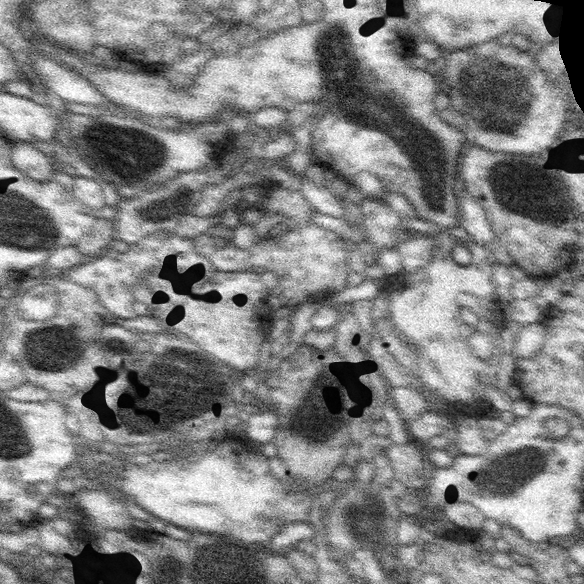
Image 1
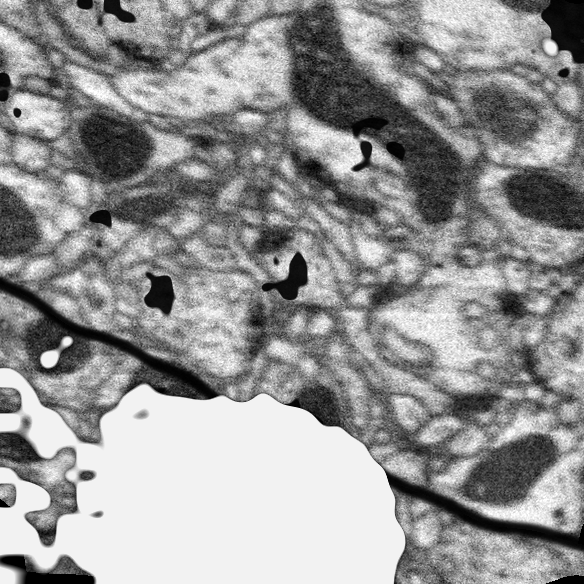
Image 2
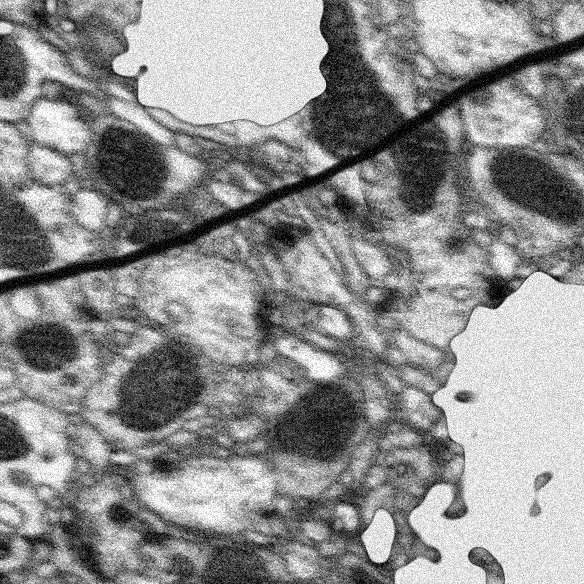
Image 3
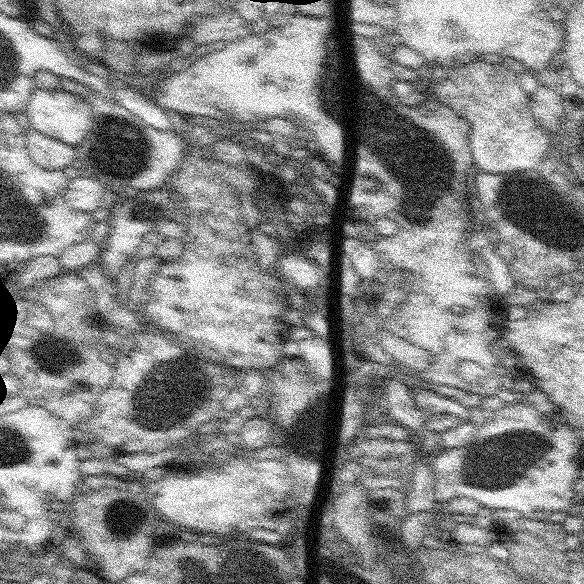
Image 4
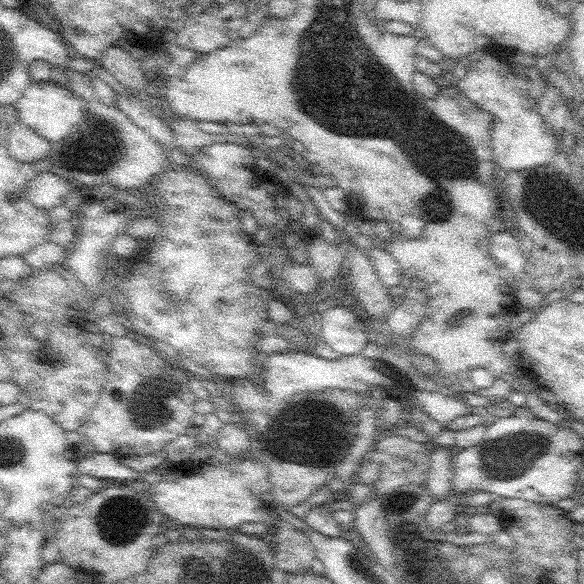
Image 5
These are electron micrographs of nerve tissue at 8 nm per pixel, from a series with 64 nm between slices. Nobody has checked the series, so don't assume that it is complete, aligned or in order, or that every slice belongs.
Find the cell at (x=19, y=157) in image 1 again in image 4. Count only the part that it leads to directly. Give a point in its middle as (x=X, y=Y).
(x=53, y=155)

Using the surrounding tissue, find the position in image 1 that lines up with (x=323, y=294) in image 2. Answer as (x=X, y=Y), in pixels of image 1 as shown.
(x=333, y=284)

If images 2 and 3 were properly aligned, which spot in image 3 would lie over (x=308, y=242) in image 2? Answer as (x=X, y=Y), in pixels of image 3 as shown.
(x=308, y=241)

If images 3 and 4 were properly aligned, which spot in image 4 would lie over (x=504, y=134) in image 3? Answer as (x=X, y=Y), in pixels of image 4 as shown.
(x=511, y=154)

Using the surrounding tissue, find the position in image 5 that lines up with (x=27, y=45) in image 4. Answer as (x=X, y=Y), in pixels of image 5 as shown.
(x=24, y=39)

